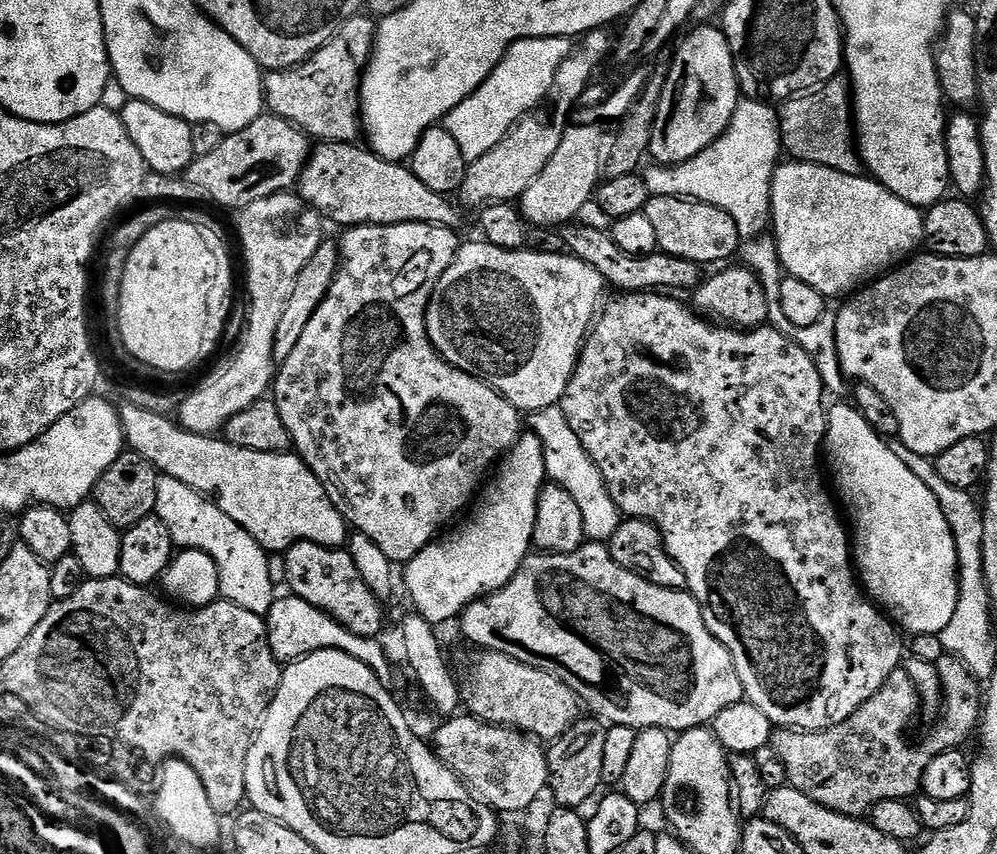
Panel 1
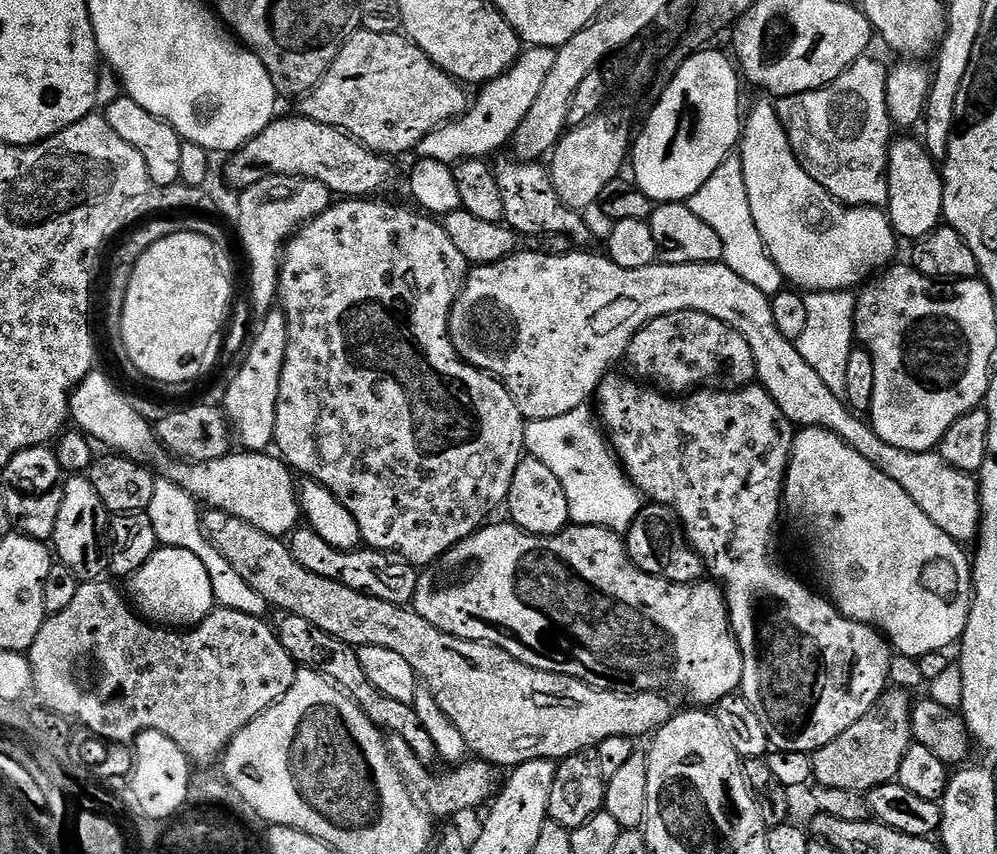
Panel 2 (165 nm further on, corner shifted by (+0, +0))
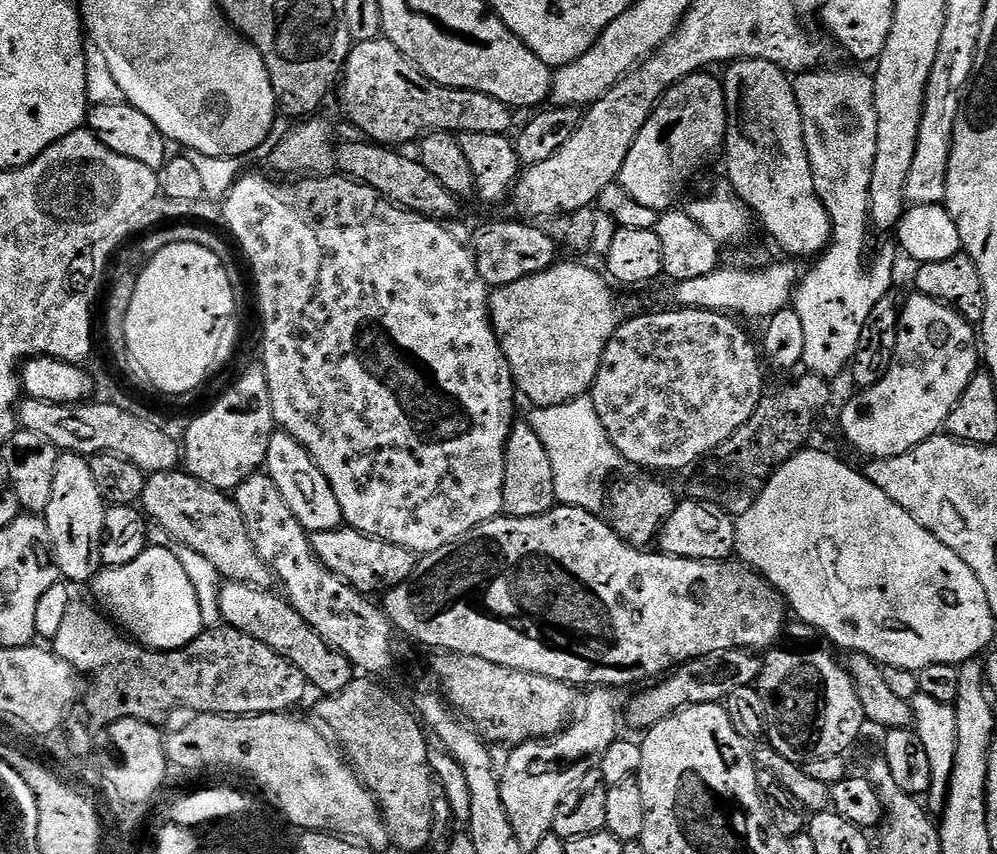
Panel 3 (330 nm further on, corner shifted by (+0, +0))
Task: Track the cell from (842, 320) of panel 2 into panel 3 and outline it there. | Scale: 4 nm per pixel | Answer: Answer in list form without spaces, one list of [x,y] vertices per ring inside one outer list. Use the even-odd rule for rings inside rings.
[[[828,70],[799,73],[792,80],[792,89],[802,114],[814,186],[828,211],[832,238],[815,261],[817,264],[801,275],[790,304],[796,309],[806,334],[801,365],[811,375],[834,380],[845,373],[855,358],[862,326],[866,326],[870,310],[886,295],[884,287],[892,276],[892,260],[880,256],[869,268],[864,268],[864,251],[868,248],[870,233],[871,182],[878,154],[874,79],[864,72],[824,71]]]

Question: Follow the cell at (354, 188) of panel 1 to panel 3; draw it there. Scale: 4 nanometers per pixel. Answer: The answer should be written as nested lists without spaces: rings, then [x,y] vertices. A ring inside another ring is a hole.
[[[520,218],[512,220],[496,220],[493,224],[484,224],[473,231],[470,251],[476,258],[478,274],[482,274],[482,282],[488,284],[489,289],[495,290],[502,286],[510,286],[510,282],[518,282],[518,278],[526,278],[530,274],[538,274],[542,270],[552,267],[558,260],[558,249],[543,227],[532,222],[525,222]]]

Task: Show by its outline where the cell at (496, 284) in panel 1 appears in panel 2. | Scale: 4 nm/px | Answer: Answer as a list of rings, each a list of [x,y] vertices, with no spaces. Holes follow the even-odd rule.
[[[517,250],[500,262],[481,264],[473,267],[469,271],[468,279],[464,281],[464,284],[460,288],[458,298],[452,303],[452,313],[450,314],[450,326],[448,329],[450,330],[450,338],[456,347],[456,353],[466,363],[473,364],[475,368],[489,372],[497,380],[501,380],[508,387],[510,398],[514,398],[514,402],[518,406],[518,410],[524,415],[525,421],[558,418],[562,414],[567,414],[569,410],[578,410],[578,406],[588,404],[595,397],[596,389],[604,381],[604,377],[609,375],[610,370],[615,369],[612,367],[619,360],[621,363],[625,359],[628,344],[632,341],[632,335],[639,328],[645,328],[654,318],[662,318],[671,312],[701,312],[702,314],[710,314],[710,318],[718,318],[718,322],[726,322],[726,326],[738,330],[738,334],[742,334],[742,338],[746,338],[746,342],[754,354],[756,380],[760,387],[767,390],[770,396],[774,398],[774,402],[778,402],[778,410],[782,410],[782,414],[786,414],[786,418],[793,426],[799,426],[800,428],[825,428],[834,434],[838,434],[838,438],[842,438],[854,450],[858,450],[858,454],[862,454],[862,458],[874,462],[874,466],[878,466],[890,478],[894,478],[894,482],[898,482],[902,486],[902,490],[906,490],[906,494],[910,494],[910,498],[914,498],[914,502],[918,502],[918,506],[922,506],[922,510],[930,518],[930,522],[934,522],[934,526],[938,526],[938,530],[950,534],[950,538],[954,538],[958,542],[965,542],[964,540],[968,540],[968,542],[975,541],[980,531],[980,485],[977,477],[962,470],[954,470],[954,466],[950,466],[950,462],[946,462],[940,457],[939,451],[907,452],[906,450],[898,450],[898,446],[890,446],[886,442],[882,442],[882,438],[878,438],[878,434],[872,429],[871,423],[867,419],[861,418],[856,412],[851,411],[848,404],[841,397],[835,396],[833,391],[814,372],[813,367],[806,362],[806,359],[802,358],[802,354],[798,352],[795,343],[786,339],[779,332],[778,326],[774,326],[772,301],[762,290],[758,290],[757,287],[752,286],[745,279],[740,278],[738,274],[730,270],[723,262],[718,264],[662,264],[657,262],[650,266],[642,266],[642,270],[626,270],[622,266],[618,266],[613,260],[609,260],[607,255],[591,256],[590,253],[591,251],[588,250],[573,250],[564,256],[547,256],[542,253]]]

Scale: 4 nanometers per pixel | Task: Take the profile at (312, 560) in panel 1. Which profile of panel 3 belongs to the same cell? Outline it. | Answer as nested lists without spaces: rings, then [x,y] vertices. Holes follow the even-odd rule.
[[[347,526],[318,530],[311,533],[310,539],[314,554],[322,562],[322,566],[326,566],[326,570],[345,580],[356,591],[365,594],[383,594],[406,582],[417,561],[417,557],[408,548],[367,536]]]

